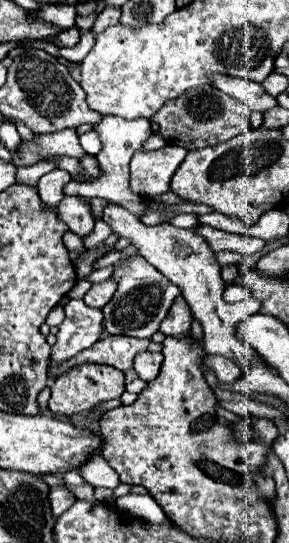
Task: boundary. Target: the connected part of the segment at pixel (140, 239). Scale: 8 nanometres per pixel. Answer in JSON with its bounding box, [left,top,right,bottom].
[103,202,261,364]

